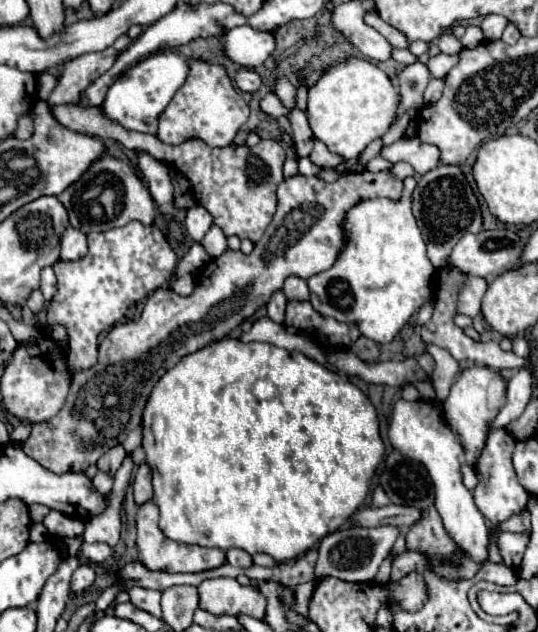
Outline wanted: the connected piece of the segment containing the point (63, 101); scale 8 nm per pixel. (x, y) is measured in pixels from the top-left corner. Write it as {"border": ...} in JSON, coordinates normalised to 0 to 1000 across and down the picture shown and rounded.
{"border":[[[219,59],[219,65],[193,78],[193,81],[182,81],[182,84],[160,84],[160,87],[149,87],[134,97],[123,97],[119,100],[119,112],[100,138],[100,144],[89,150],[86,163],[89,169],[100,169],[100,166],[130,166],[130,163],[149,163],[152,157],[152,147],[156,141],[175,131],[190,116],[197,116],[216,90],[242,71],[242,59]]]}

